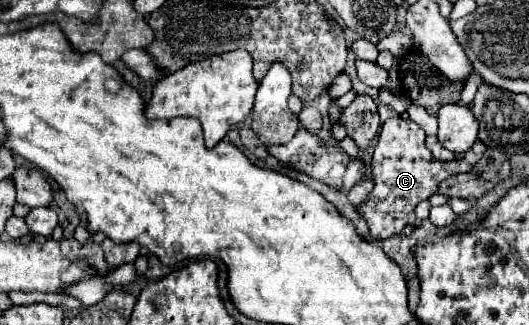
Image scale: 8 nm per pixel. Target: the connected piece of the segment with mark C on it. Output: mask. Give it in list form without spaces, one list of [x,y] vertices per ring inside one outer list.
[[[401,117],[387,119],[381,127],[381,133],[373,151],[373,161],[371,161],[373,191],[367,195],[367,199],[361,205],[357,205],[357,213],[367,221],[371,237],[383,241],[397,235],[409,223],[409,213],[417,207],[417,203],[437,193],[439,183],[445,181],[447,177],[471,171],[483,153],[485,153],[485,145],[477,141],[461,157],[461,161],[459,159],[437,161],[431,155],[431,151],[425,147],[425,131],[421,131],[417,123]]]

